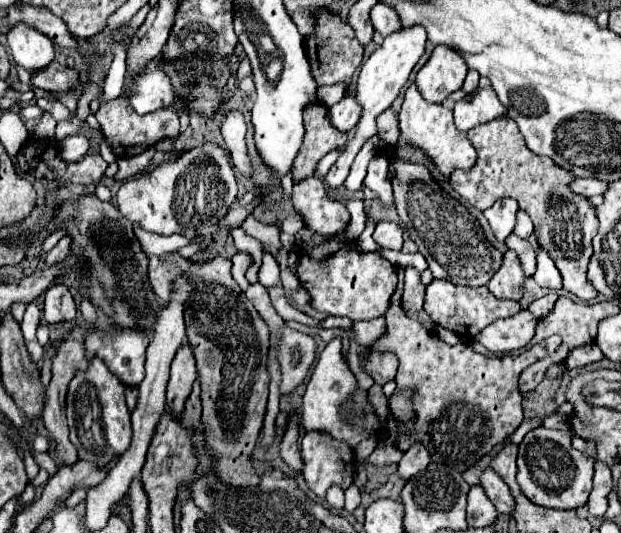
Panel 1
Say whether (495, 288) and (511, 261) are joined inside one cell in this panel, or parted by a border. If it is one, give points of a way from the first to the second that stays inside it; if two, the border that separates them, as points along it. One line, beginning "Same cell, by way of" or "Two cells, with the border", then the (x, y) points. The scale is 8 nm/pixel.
Same cell, by way of (494, 284)

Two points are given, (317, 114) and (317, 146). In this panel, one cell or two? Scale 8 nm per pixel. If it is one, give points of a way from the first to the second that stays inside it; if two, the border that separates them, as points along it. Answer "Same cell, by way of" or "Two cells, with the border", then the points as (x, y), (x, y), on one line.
Same cell, by way of (323, 130)

